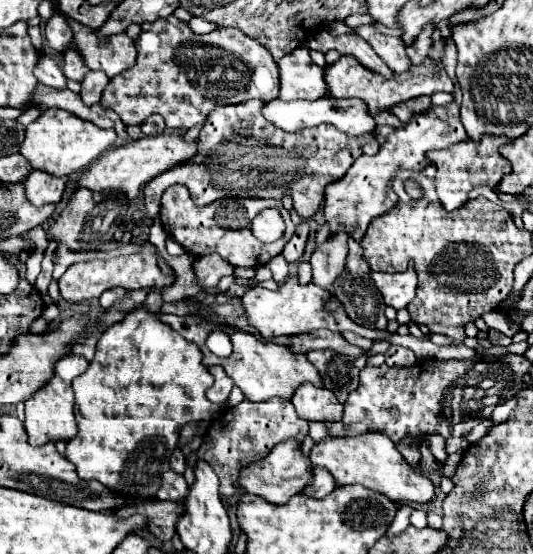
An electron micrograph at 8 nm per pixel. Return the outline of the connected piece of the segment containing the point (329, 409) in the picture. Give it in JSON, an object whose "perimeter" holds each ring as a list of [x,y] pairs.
{"perimeter":[[[299,385],[291,401],[297,409],[297,415],[307,421],[333,423],[341,421],[343,417],[343,405],[337,401],[337,397],[331,391],[315,385]]]}

